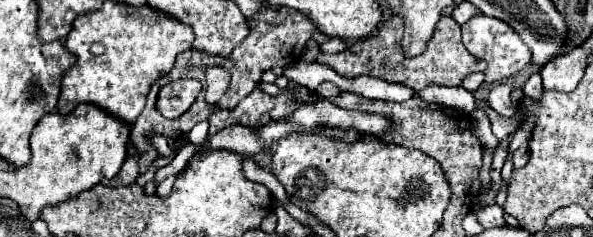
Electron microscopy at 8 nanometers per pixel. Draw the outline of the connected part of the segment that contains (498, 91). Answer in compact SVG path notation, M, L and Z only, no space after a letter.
M499 83L499 85L495 85L493 89L491 89L491 93L489 93L489 97L487 97L487 101L491 103L491 107L501 115L501 117L513 117L515 115L515 105L511 103L511 91L513 91L513 87L509 85L509 83Z

